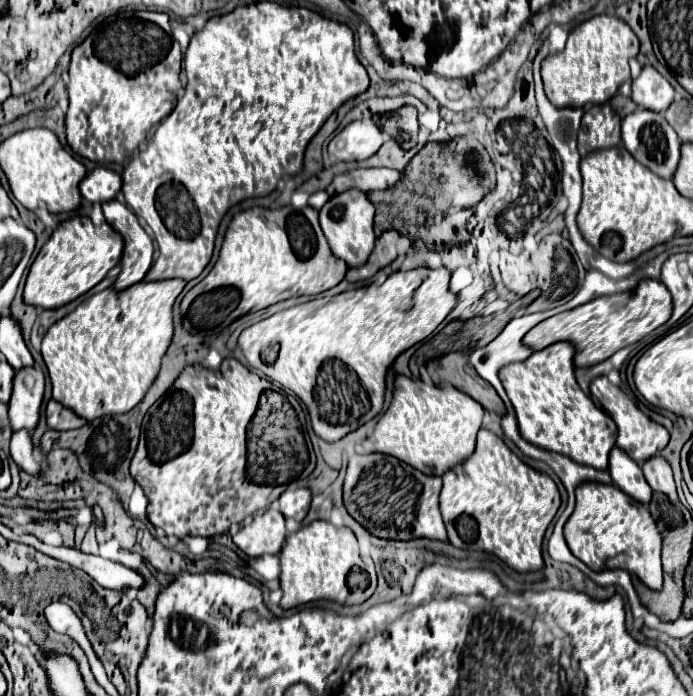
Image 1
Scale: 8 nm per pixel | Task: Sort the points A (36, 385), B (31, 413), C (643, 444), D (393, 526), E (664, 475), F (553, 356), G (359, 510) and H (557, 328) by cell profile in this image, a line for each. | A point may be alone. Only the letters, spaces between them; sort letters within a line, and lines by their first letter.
A B
C
D G
E
F
H

